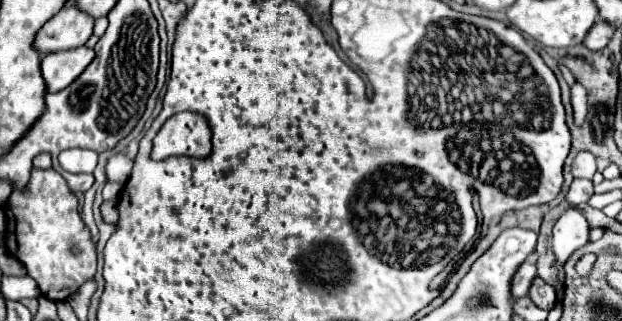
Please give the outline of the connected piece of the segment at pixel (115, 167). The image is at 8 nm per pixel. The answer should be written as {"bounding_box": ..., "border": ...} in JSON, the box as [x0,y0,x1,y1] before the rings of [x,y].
{"bounding_box":[105,153,133,183],"border":[[[115,153],[115,155],[109,157],[109,161],[107,161],[107,165],[105,165],[107,181],[123,183],[123,181],[127,181],[127,177],[131,175],[131,169],[133,169],[133,159],[129,159],[129,157],[123,155],[123,153]]]}

